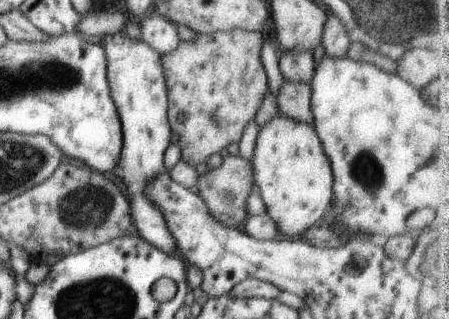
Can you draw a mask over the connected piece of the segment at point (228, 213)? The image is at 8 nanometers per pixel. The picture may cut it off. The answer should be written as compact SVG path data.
M224 153L216 165L198 178L199 196L208 206L213 218L228 227L241 227L248 217L247 196L255 189L252 162L243 156Z

